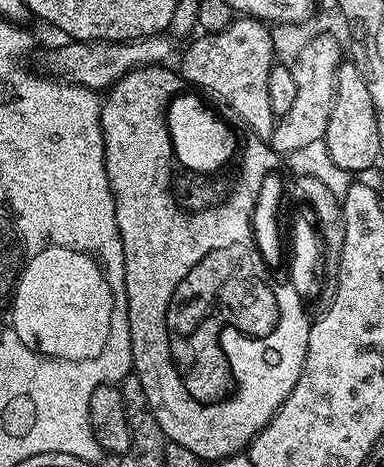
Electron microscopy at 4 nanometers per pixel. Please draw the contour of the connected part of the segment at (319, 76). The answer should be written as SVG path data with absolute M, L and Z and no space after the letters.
M316 35L300 47L296 60L290 63L294 73L294 82L298 84L298 94L294 100L294 109L275 120L271 144L277 156L287 157L296 149L303 149L314 141L323 139L326 125L330 123L330 113L336 100L336 74L340 68L340 43L332 35Z

